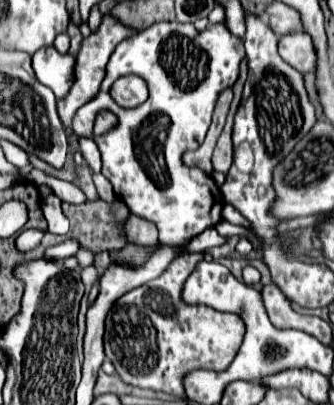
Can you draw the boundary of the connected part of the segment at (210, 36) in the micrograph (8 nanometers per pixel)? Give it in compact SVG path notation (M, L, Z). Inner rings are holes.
M178 21L154 23L148 29L136 33L132 37L126 37L114 49L114 53L108 61L106 79L102 81L102 93L98 97L94 97L94 101L90 101L82 109L78 109L78 113L72 121L74 133L96 141L98 149L102 153L102 175L112 183L116 197L122 199L134 215L156 223L156 227L160 231L160 243L182 245L186 239L192 239L196 235L200 235L202 231L216 227L222 221L224 197L220 191L216 193L214 179L198 167L186 167L182 163L182 155L188 149L198 149L202 145L206 131L210 127L216 99L222 89L232 87L234 81L238 79L238 65L242 59L244 59L242 39L238 39L230 31L226 31L226 27L222 23L208 25L204 31L196 31L192 23L190 25L182 25ZM128 73L140 75L148 83L148 91L150 91L150 97L134 109L124 109L124 107L116 105L116 101L108 93L112 83L118 77L128 75ZM102 109L108 109L118 117L118 127L114 127L106 135L96 137L92 133L94 117Z

